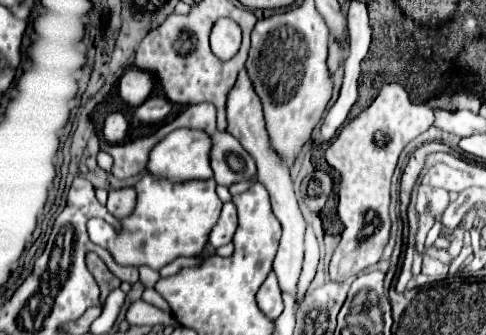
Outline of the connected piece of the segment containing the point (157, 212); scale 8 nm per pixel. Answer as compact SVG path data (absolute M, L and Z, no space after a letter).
M144 174L136 184L138 204L134 212L120 220L122 232L116 232L102 218L92 218L88 222L88 236L94 244L112 252L116 262L124 266L150 266L160 270L180 256L198 256L208 242L208 234L218 222L222 202L216 196L216 182L210 180L192 180L184 184L172 184L164 180L154 180L150 174Z

